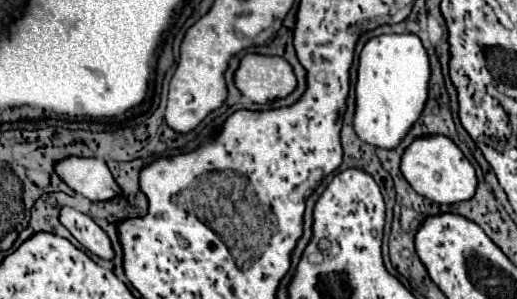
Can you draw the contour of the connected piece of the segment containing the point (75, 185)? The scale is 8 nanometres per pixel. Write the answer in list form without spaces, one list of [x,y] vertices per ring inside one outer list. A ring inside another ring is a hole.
[[[71,156],[61,160],[55,170],[71,190],[91,202],[105,202],[123,194],[103,160]]]

